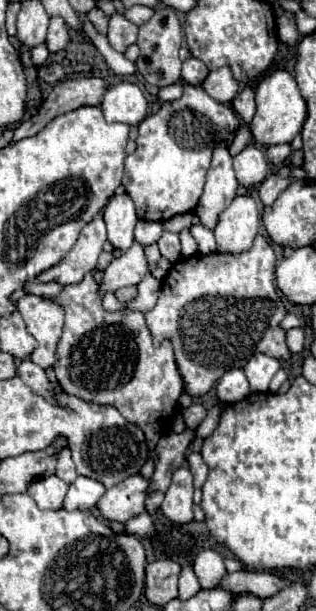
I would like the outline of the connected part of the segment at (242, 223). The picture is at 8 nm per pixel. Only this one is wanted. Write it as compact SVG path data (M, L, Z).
M237 196L219 216L215 232L221 254L241 254L253 244L259 230L259 212L251 196Z

